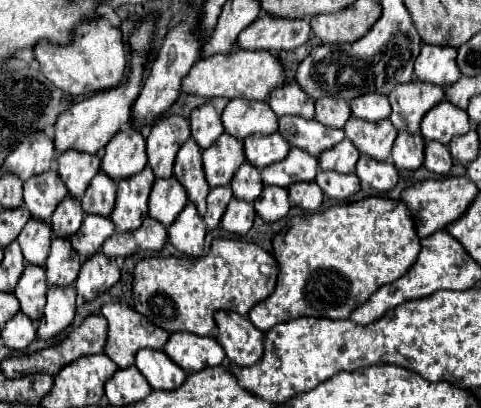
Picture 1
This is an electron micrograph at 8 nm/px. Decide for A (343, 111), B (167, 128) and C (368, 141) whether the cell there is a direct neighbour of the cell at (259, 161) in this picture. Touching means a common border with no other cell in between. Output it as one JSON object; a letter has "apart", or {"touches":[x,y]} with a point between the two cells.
{"A":"apart","B":"apart","C":"apart"}

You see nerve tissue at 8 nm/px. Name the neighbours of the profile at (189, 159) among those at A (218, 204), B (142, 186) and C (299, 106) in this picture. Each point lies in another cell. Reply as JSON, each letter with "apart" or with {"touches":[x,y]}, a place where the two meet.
{"A":{"touches":[205,202]},"B":"apart","C":"apart"}

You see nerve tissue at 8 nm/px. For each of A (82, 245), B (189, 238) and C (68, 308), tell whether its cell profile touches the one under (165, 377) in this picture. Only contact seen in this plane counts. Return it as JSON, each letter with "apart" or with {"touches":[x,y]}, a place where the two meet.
{"A":"apart","B":"apart","C":"apart"}

